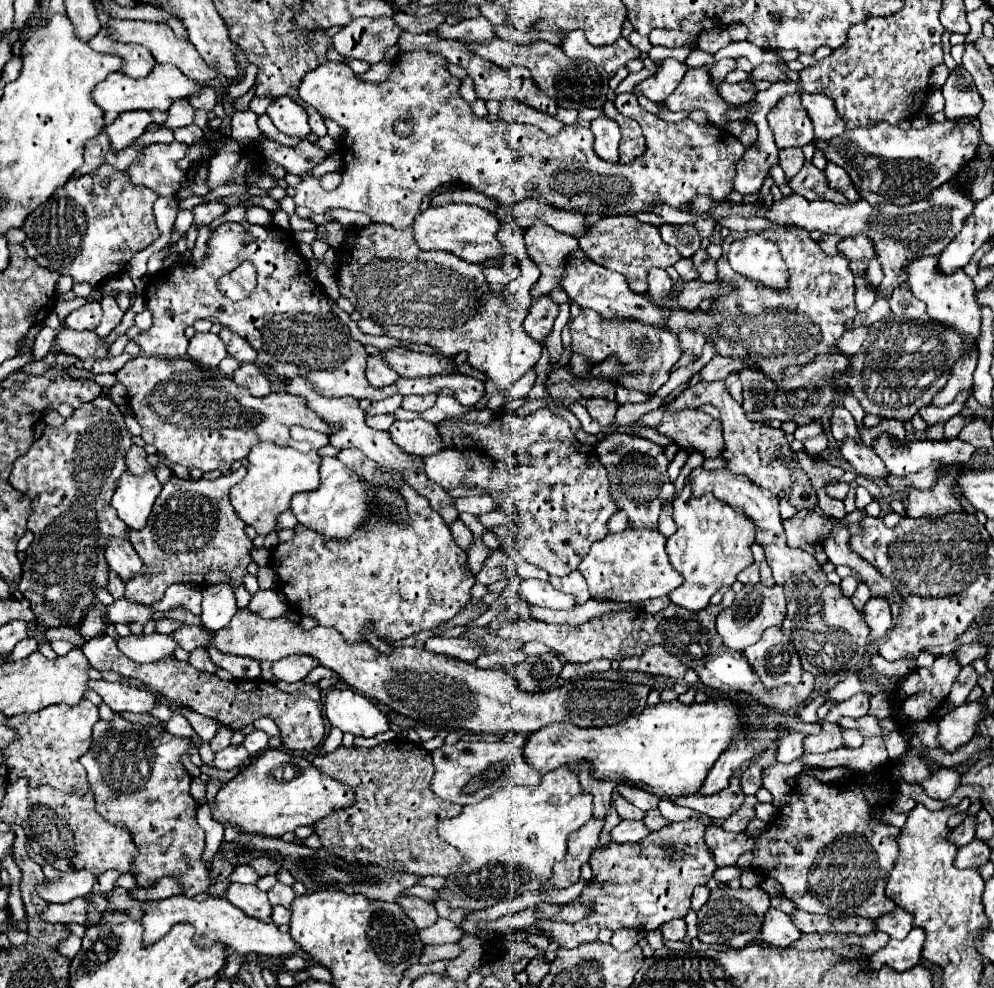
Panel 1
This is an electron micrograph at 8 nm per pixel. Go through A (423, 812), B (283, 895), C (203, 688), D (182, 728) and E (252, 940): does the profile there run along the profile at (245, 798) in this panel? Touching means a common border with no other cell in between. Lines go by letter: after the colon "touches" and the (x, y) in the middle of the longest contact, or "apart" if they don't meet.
A: touches (337, 781)
B: apart
C: touches (292, 751)
D: apart
E: apart

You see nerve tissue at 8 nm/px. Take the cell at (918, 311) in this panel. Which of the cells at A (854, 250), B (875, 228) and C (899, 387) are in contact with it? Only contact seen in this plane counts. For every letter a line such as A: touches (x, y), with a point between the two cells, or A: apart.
A: apart
B: touches (895, 288)
C: touches (907, 320)

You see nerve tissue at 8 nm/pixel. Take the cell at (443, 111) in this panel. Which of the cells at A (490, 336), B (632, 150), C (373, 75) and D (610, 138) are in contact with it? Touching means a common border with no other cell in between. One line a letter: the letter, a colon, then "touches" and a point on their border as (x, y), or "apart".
A: touches (391, 225)
B: touches (639, 127)
C: touches (376, 82)
D: touches (595, 152)

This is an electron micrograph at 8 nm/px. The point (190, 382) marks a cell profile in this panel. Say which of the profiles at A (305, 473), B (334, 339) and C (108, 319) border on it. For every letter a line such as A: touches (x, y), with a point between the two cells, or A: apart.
A: touches (291, 437)
B: touches (163, 356)
C: apart

